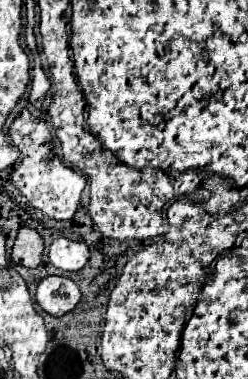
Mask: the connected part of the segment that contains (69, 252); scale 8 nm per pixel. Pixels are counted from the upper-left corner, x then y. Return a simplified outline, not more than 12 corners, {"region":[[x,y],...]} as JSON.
{"region":[[57,238],[49,246],[49,262],[77,272],[89,262],[89,246]]}

